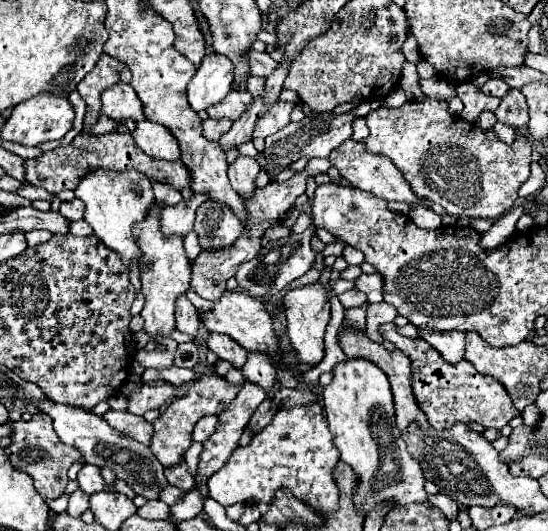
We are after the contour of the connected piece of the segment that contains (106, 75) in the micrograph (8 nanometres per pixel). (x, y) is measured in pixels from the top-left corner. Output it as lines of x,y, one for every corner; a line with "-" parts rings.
103,52
99,56
95,68
77,84
77,92
87,102
87,112
85,112
85,120
83,120
85,128
91,128
99,120
101,92
119,82
119,72
123,68
127,68
123,62
119,62
117,58
111,58
109,54

